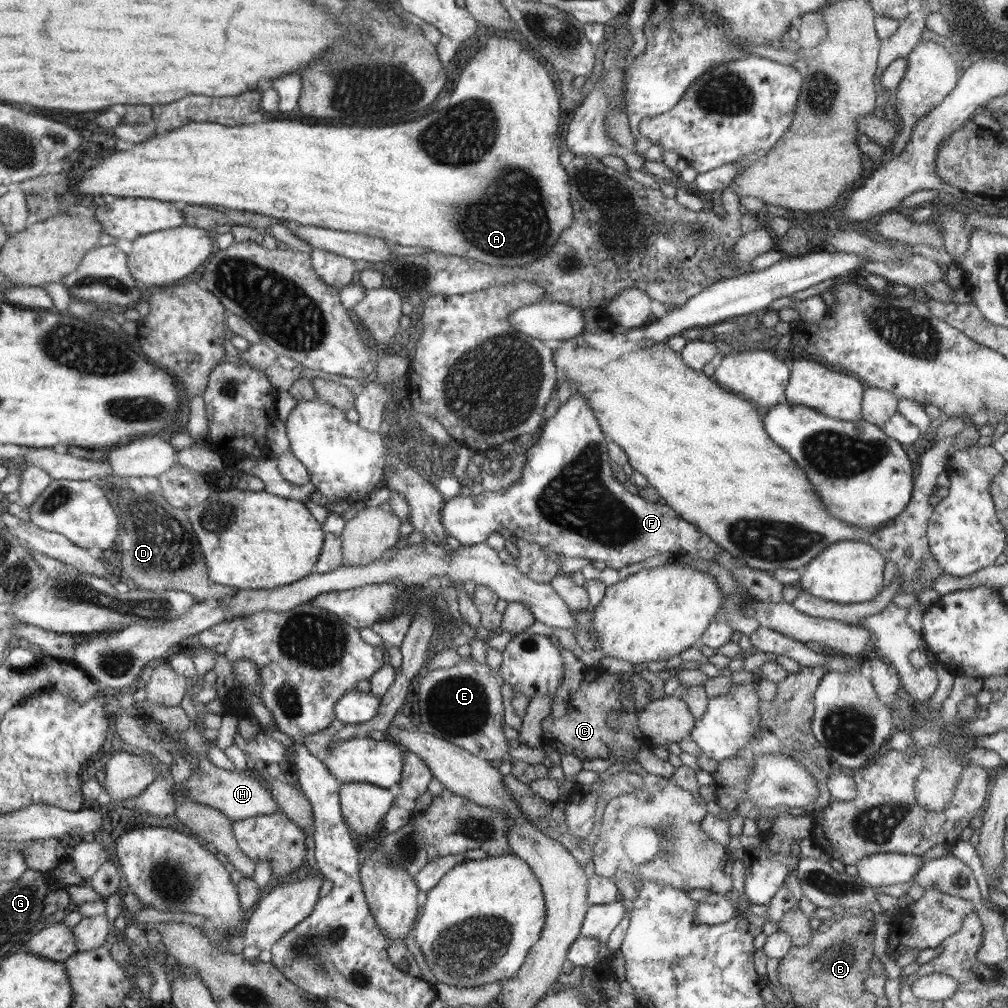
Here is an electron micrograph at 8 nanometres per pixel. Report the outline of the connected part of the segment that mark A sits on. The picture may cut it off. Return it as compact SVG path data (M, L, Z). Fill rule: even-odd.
M495 35L495 37L489 37L486 41L486 45L478 51L478 56L474 56L474 58L470 60L470 64L464 68L464 72L460 72L460 78L458 78L458 82L456 82L456 89L452 96L450 96L450 106L434 112L436 116L432 114L430 116L424 116L424 118L420 118L420 120L412 120L412 122L402 122L402 124L394 124L394 126L370 126L370 128L360 128L360 126L326 126L326 124L310 126L310 124L292 122L292 120L272 120L272 122L270 122L270 120L268 120L268 122L266 122L266 120L259 120L250 123L250 126L248 126L248 124L228 126L208 122L202 124L188 124L172 131L159 132L158 135L154 136L154 138L150 139L150 142L146 142L146 144L142 142L142 144L136 144L136 146L132 146L132 148L128 148L128 150L124 150L124 152L114 152L112 156L108 156L108 158L102 160L100 164L92 166L86 175L82 174L82 178L80 178L80 181L74 186L76 186L76 190L78 190L80 194L86 192L86 194L111 194L112 196L122 198L150 198L152 200L172 202L177 205L200 205L203 207L224 206L226 209L232 208L239 211L252 211L287 222L294 221L303 224L302 226L313 225L319 228L328 228L353 234L364 234L368 237L380 238L392 245L428 249L450 256L462 256L466 259L483 262L484 264L494 266L524 266L525 264L530 264L535 260L541 259L543 256L549 254L550 251L553 251L554 245L557 244L557 241L561 237L561 233L565 232L574 220L574 207L570 200L570 186L568 186L568 172L562 168L562 164L560 164L560 160L558 160L558 156L560 156L560 144L563 143L560 142L558 136L556 136L556 134L558 134L558 128L560 128L560 106L558 106L558 100L560 100L560 94L556 92L556 86L554 86L552 78L548 76L546 68L544 68L538 60L534 60L534 58L530 56L530 52L524 50L524 46L522 46L520 42L516 42L514 39L504 39Z

